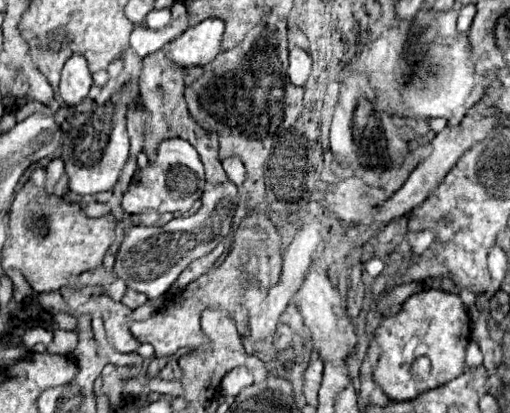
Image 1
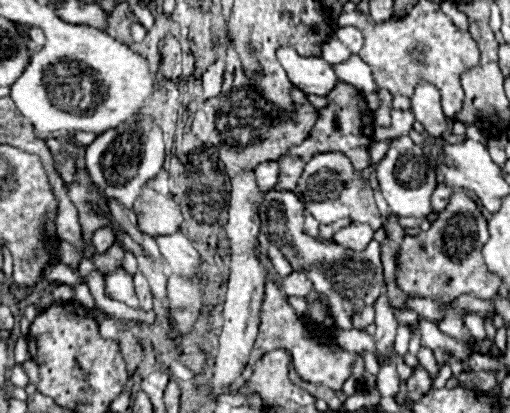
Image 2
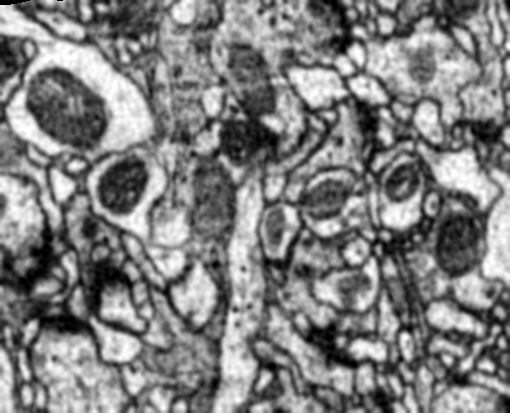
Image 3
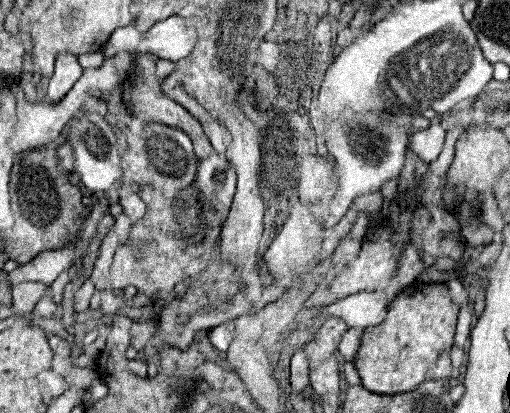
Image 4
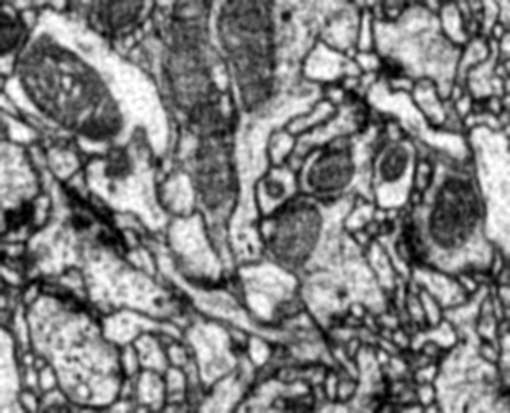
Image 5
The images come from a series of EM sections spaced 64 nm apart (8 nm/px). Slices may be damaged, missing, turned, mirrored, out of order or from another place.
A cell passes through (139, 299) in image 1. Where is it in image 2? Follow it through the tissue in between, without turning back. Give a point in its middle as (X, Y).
(363, 318)

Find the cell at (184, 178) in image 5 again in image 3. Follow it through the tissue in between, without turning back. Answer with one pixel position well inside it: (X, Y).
(171, 227)

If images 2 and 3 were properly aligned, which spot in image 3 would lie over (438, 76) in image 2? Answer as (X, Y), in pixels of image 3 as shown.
(440, 89)

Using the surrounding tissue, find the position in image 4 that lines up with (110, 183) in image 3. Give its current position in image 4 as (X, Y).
(381, 138)

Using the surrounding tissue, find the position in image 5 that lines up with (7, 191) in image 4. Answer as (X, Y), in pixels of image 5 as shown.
(484, 211)

